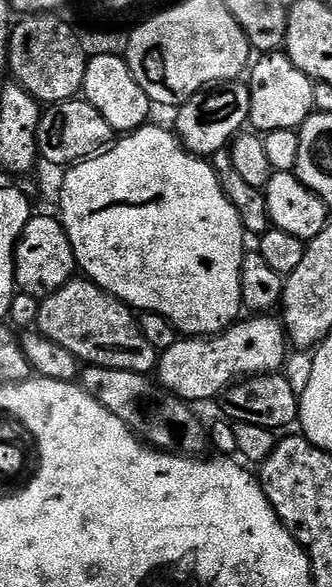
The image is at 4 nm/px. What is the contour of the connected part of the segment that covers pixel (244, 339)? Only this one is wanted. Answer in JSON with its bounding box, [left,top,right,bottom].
[157,314,290,405]

